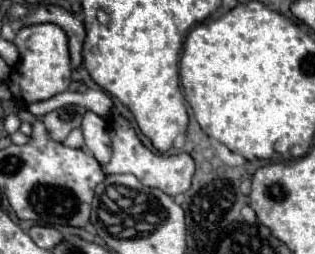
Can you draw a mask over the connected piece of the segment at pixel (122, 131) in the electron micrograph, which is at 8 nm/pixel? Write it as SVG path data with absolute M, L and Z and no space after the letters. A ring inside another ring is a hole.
M117 118L111 124L109 134L111 134L111 144L113 144L113 156L111 156L111 162L107 166L103 166L105 174L133 174L133 176L137 176L137 180L141 180L141 184L145 184L149 188L161 188L169 196L187 192L191 188L195 162L189 154L163 156L163 154L151 152L149 148L145 148L141 144L141 140L137 138L133 126L123 118Z

